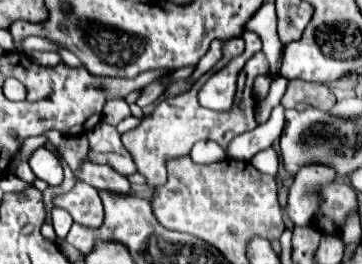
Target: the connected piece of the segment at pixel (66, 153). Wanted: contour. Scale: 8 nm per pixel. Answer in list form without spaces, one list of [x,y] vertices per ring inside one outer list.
[[[51,130],[45,136],[49,138],[51,144],[55,144],[59,148],[59,154],[69,164],[71,170],[81,168],[81,162],[87,158],[89,151],[89,142],[86,134],[81,134],[81,136],[61,136],[59,132]]]

